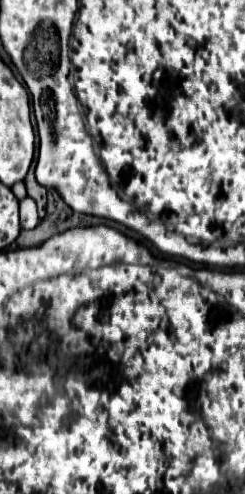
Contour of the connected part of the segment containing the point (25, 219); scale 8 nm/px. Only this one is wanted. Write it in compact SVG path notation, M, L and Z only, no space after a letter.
M21 200L19 202L19 212L21 212L21 228L35 228L39 218L37 218L37 208L35 208L35 202L33 200Z

